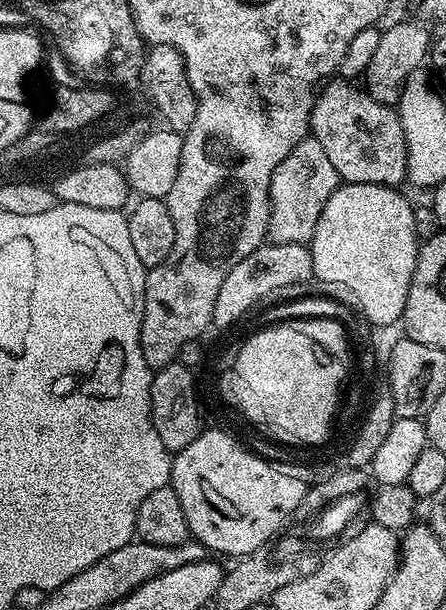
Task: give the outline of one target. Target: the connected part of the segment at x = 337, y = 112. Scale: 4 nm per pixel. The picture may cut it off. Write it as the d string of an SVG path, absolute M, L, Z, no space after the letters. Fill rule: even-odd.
M342 77L332 78L322 84L316 94L315 104L311 110L310 134L321 141L321 149L329 157L333 169L337 169L343 183L368 183L369 185L385 185L398 188L399 182L407 179L407 146L405 145L405 129L401 129L399 113L395 107L383 107L362 86Z

